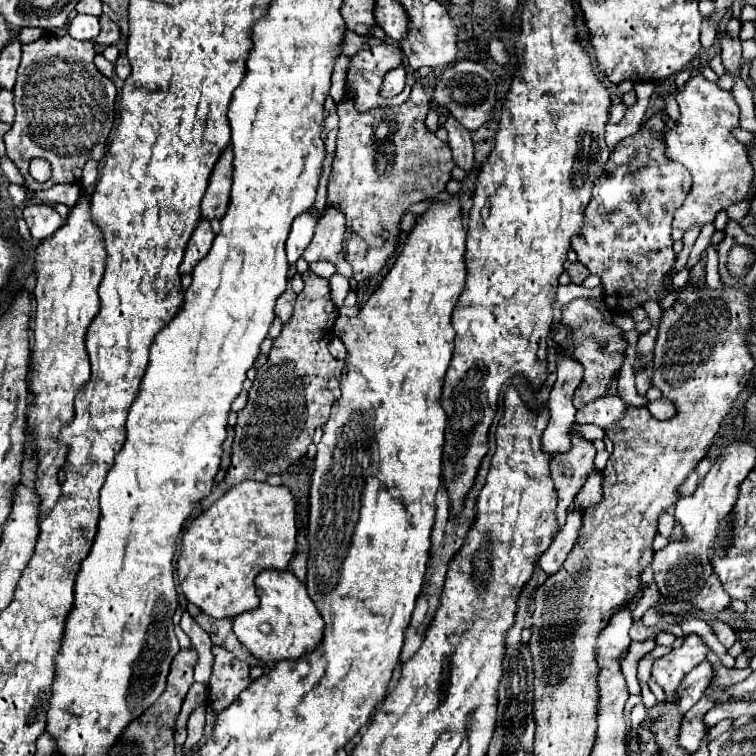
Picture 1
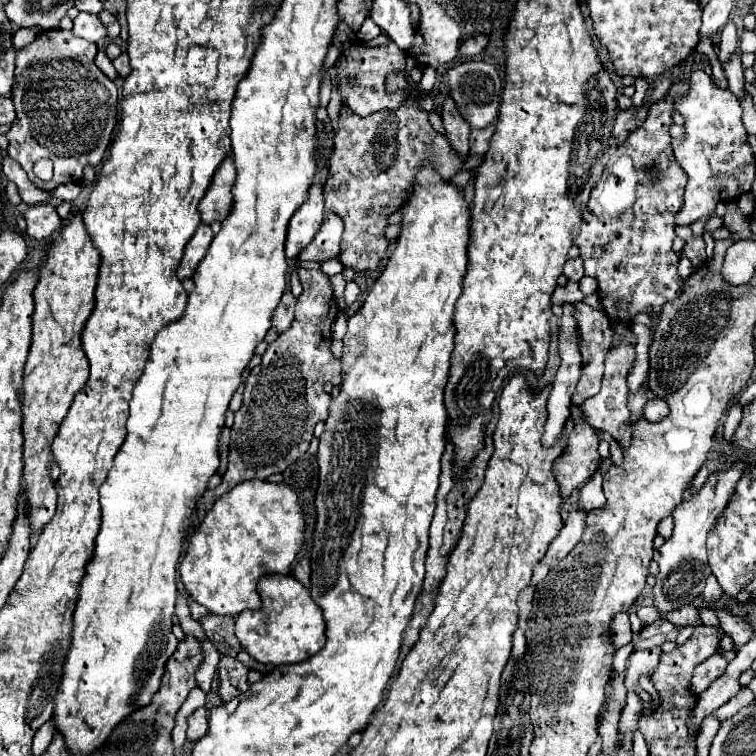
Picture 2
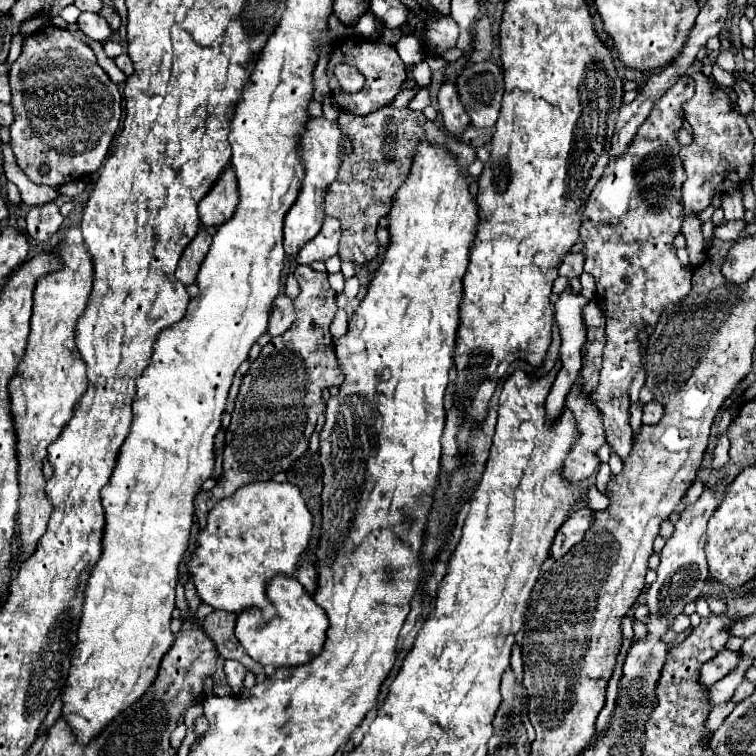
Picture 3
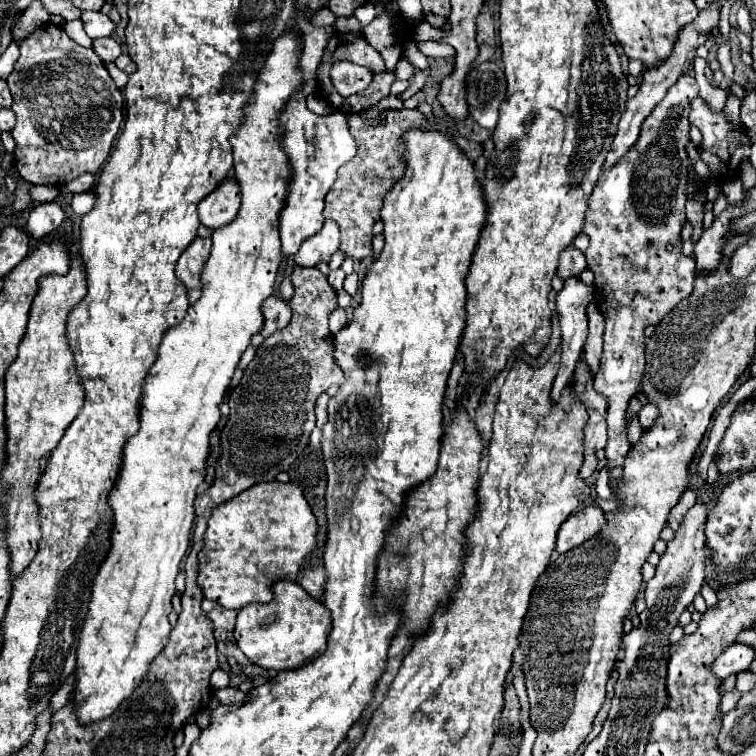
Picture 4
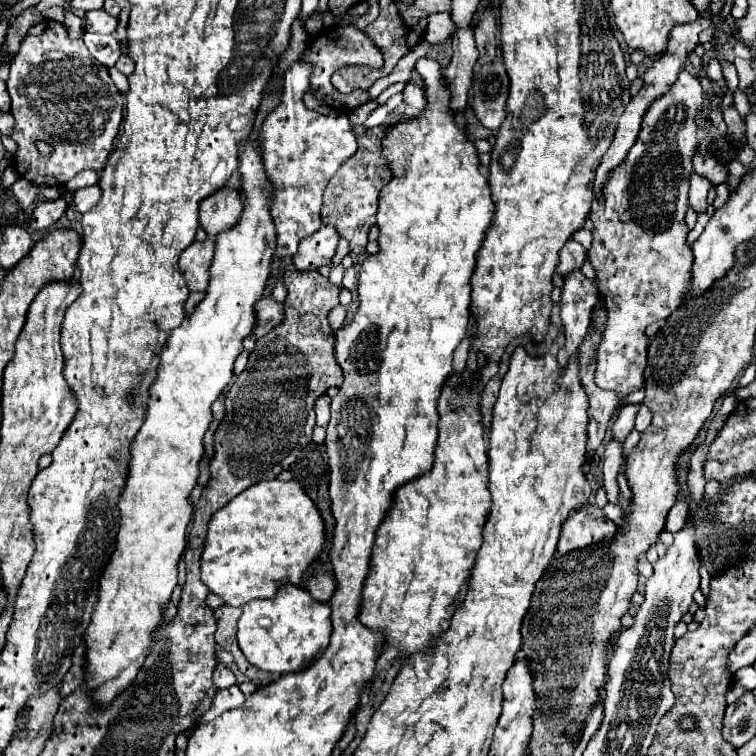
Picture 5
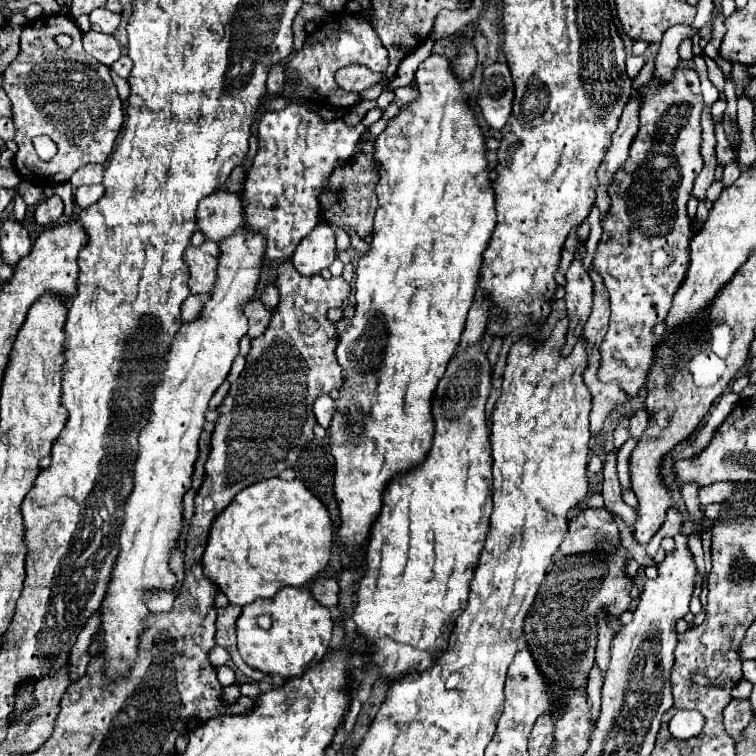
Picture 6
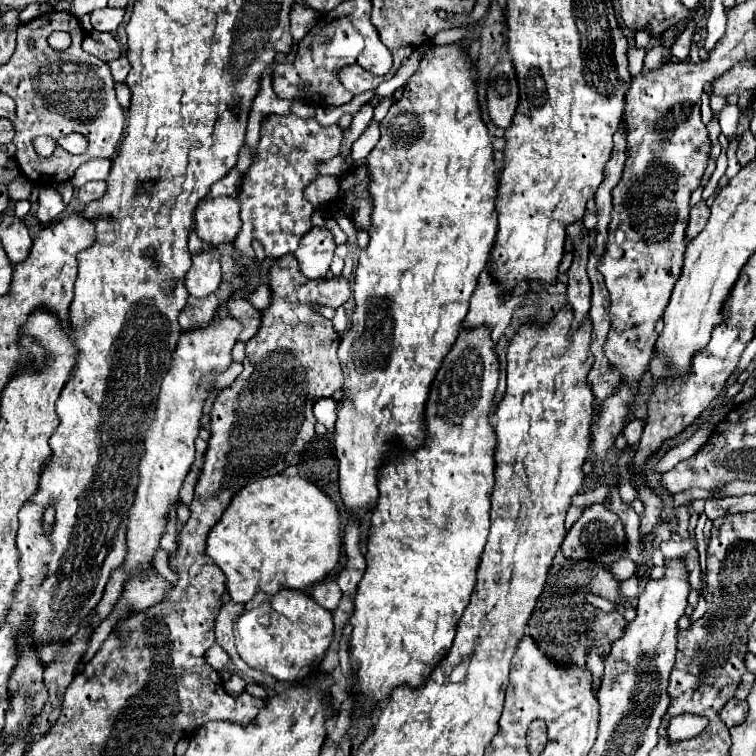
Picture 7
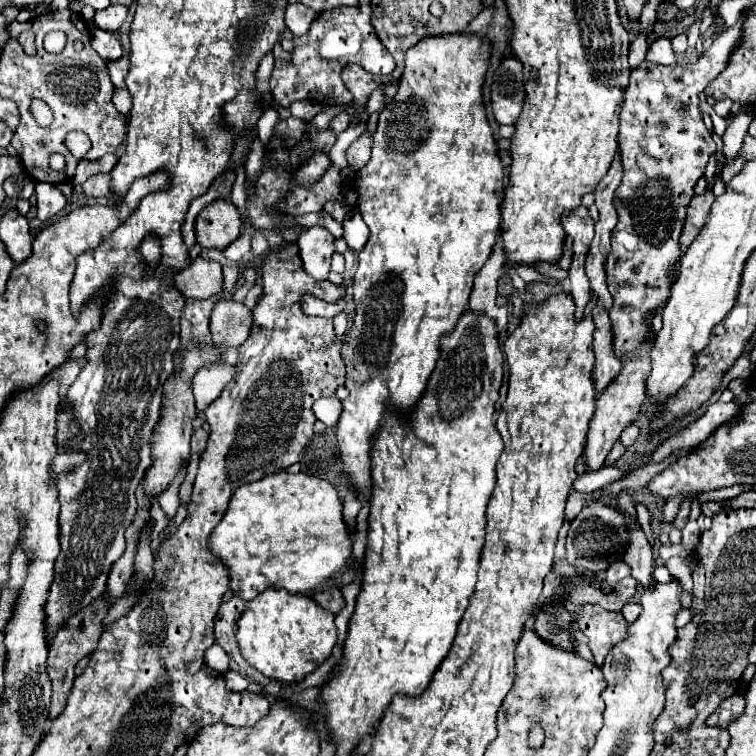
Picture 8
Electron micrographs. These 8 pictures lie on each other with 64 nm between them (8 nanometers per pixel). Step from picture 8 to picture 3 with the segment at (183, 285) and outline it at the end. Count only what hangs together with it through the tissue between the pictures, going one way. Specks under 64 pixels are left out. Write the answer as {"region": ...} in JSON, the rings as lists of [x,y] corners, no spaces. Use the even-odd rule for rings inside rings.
{"region":[[[202,228],[194,236],[194,240],[186,246],[186,250],[184,250],[184,254],[182,254],[180,262],[178,262],[178,270],[176,270],[176,278],[184,286],[188,286],[188,284],[192,284],[196,280],[196,272],[198,272],[204,256],[210,250],[210,242],[212,242],[212,236]]]}

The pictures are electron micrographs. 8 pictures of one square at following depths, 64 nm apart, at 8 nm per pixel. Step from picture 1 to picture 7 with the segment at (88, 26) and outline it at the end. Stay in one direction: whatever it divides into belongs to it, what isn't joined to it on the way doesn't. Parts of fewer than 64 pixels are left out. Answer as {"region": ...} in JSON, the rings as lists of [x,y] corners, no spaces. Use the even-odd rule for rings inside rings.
{"region":[[[104,8],[104,10],[96,10],[90,14],[92,18],[92,28],[98,32],[110,32],[114,34],[116,28],[120,26],[124,16],[124,10],[120,8]]]}

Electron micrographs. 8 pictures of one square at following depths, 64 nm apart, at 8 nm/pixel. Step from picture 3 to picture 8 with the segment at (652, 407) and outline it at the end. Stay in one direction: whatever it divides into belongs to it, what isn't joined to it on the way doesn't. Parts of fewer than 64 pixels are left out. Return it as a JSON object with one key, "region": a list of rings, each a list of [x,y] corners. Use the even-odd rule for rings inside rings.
{"region":[[[630,424],[624,432],[622,432],[622,436],[620,436],[620,442],[628,448],[628,446],[632,446],[634,442],[636,442],[636,438],[638,438],[638,434],[640,434],[640,428],[636,426],[636,424]]]}

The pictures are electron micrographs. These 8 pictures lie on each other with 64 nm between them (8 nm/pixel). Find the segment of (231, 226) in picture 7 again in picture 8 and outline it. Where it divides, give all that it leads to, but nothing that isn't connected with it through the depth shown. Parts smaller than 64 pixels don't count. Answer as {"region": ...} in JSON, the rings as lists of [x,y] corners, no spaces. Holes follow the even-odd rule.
{"region":[[[214,200],[196,216],[196,242],[204,248],[224,250],[240,236],[242,224],[242,216],[232,202]]]}

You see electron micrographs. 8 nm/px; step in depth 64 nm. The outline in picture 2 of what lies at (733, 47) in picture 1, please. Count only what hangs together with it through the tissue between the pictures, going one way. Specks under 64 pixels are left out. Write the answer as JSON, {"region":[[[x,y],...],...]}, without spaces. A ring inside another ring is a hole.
{"region":[[[734,52],[730,56],[730,60],[726,64],[722,64],[724,68],[724,74],[728,78],[728,84],[730,84],[730,90],[740,98],[744,96],[744,70],[742,70],[742,62],[740,62],[740,52]]]}

